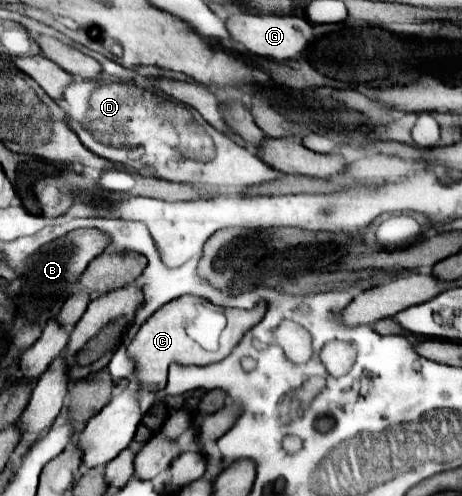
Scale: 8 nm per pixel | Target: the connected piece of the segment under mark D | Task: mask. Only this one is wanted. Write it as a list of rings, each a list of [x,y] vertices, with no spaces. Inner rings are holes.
[[[75,81],[65,89],[63,100],[58,104],[66,112],[69,126],[87,149],[115,165],[143,175],[189,185],[207,183],[211,187],[223,187],[231,191],[279,177],[279,173],[267,167],[255,151],[247,151],[227,135],[213,129],[195,109],[131,83],[121,85]],[[127,139],[129,145],[135,145],[136,148],[113,147],[123,143],[127,145]]]

